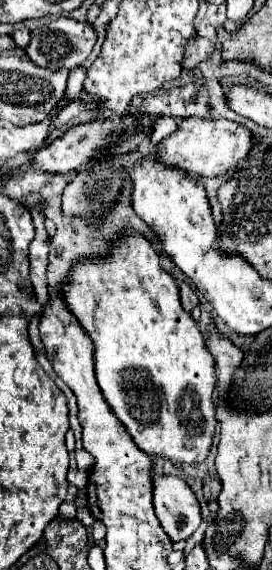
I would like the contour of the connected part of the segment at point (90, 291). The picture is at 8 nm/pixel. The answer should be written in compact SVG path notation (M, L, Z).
M126 233L106 259L80 261L72 271L72 283L62 289L68 309L94 341L94 367L102 395L118 421L132 435L134 443L156 457L172 463L202 463L214 437L214 357L204 345L204 337L188 311L180 305L174 277L162 269L160 255L148 239Z

